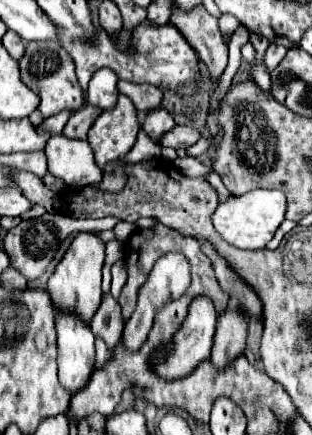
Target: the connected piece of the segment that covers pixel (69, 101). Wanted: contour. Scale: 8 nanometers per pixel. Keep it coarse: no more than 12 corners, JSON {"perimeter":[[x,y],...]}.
{"perimeter":[[29,42],[23,84],[43,118],[85,104],[69,52]]}

